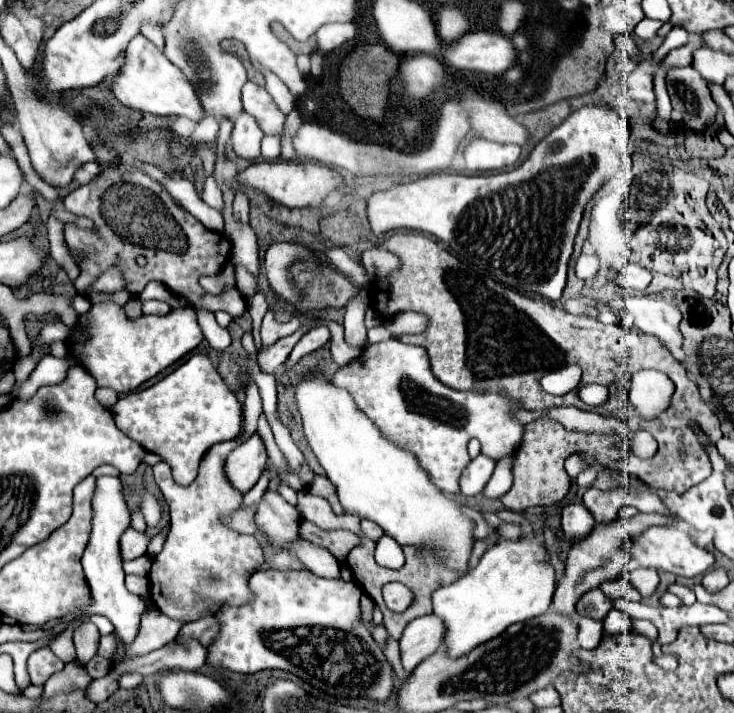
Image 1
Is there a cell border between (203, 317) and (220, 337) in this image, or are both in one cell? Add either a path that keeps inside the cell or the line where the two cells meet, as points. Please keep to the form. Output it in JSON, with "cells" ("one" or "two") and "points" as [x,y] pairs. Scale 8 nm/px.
{"cells":"one","points":[[210,328]]}

